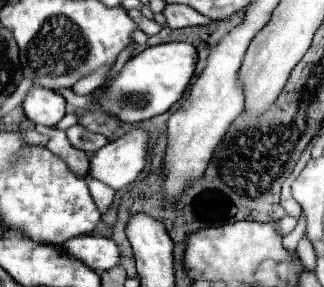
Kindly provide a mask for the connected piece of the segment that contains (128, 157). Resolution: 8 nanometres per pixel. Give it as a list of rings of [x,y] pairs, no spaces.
[[[133,128],[113,142],[107,142],[89,158],[89,178],[107,184],[113,190],[131,184],[145,168],[145,142],[147,132],[139,128]]]

